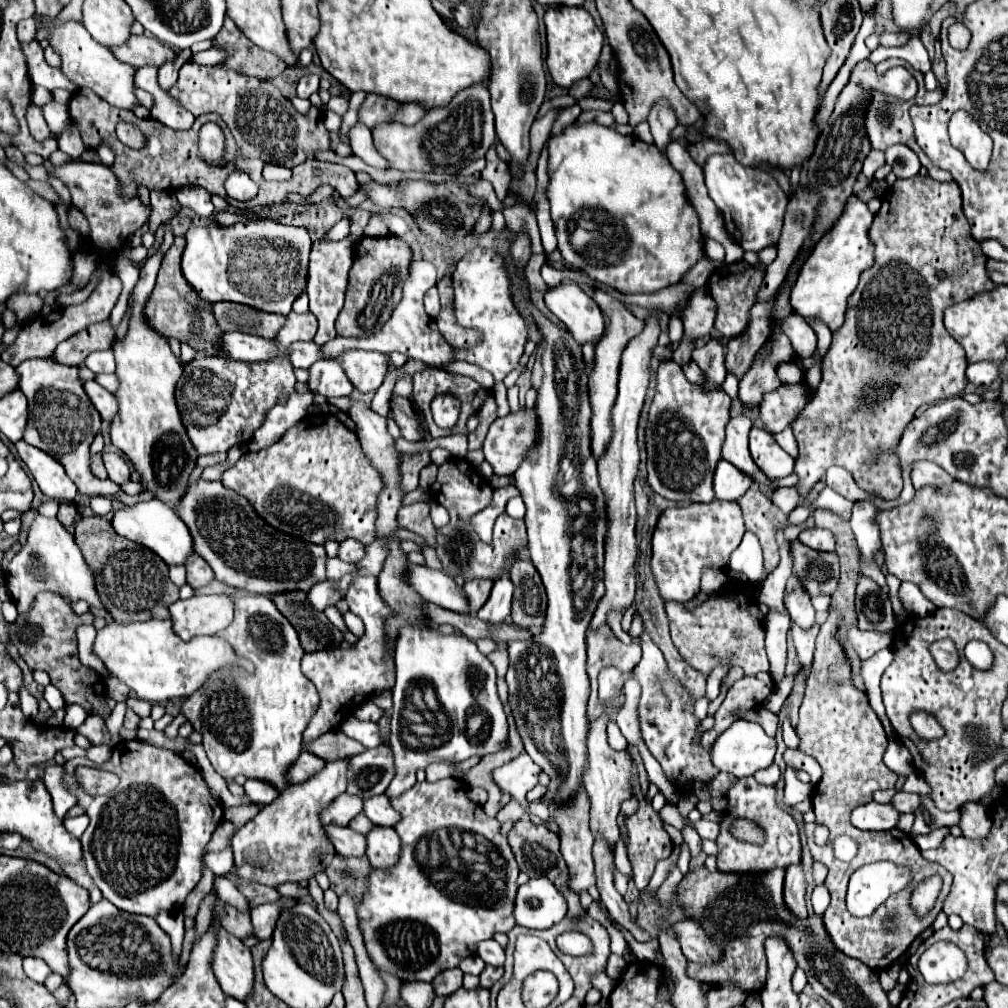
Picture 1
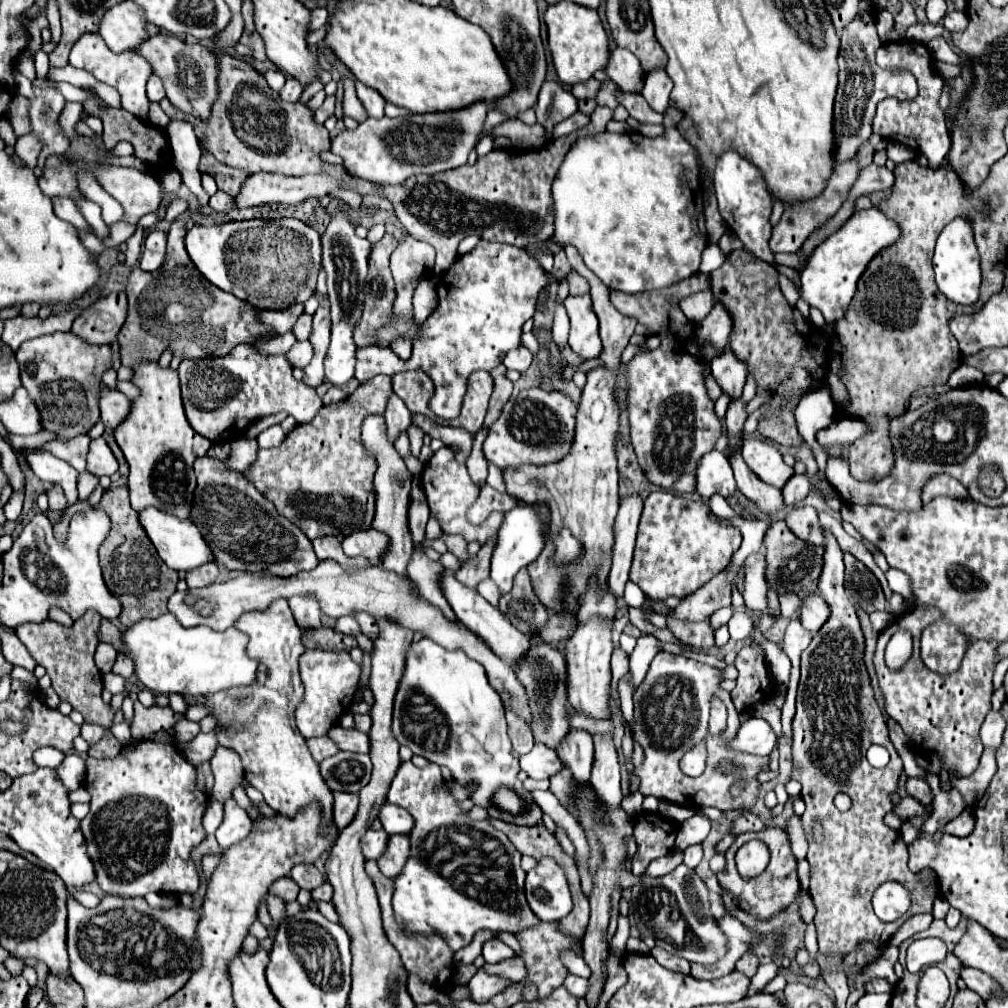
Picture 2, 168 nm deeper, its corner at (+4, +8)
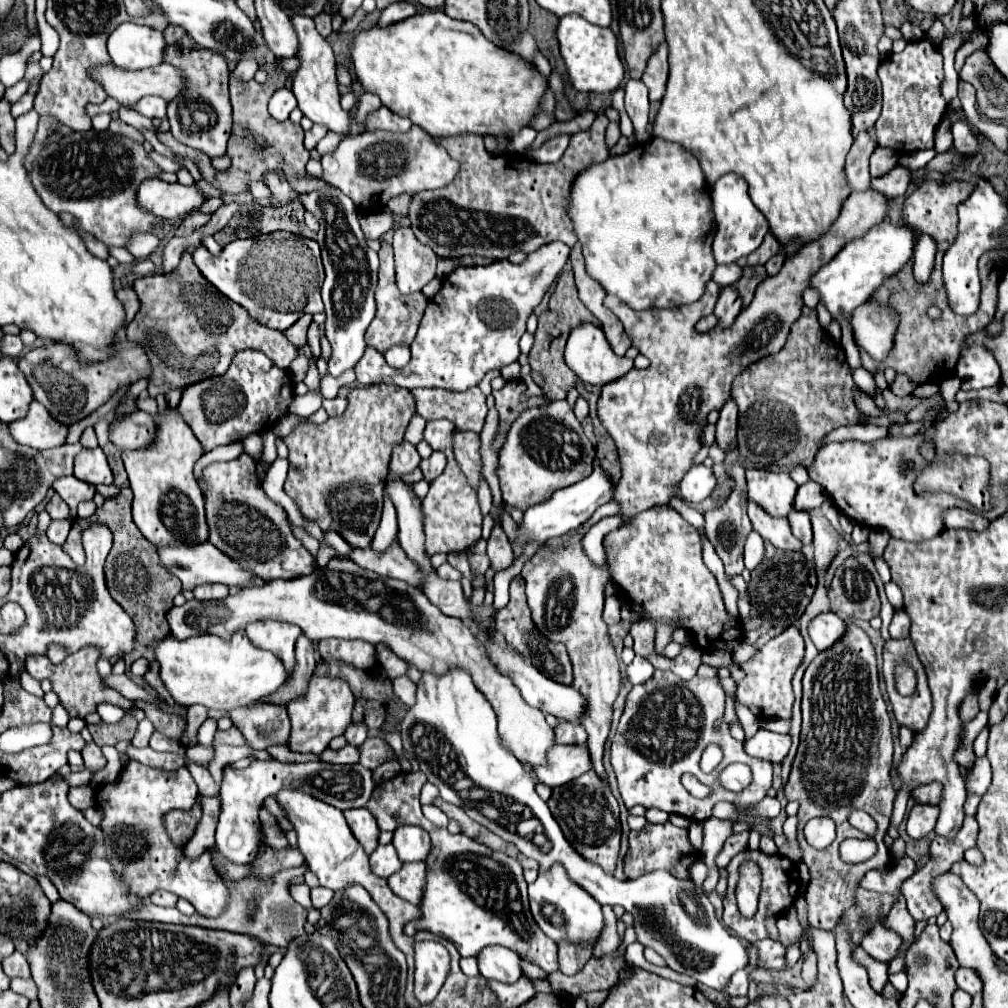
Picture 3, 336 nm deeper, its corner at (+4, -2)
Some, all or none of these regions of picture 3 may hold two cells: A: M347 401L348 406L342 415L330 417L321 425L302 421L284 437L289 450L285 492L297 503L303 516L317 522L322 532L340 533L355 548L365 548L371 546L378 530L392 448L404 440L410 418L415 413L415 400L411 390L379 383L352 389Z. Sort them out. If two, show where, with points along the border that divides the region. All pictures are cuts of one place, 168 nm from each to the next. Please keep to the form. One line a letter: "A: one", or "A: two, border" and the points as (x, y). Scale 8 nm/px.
A: one

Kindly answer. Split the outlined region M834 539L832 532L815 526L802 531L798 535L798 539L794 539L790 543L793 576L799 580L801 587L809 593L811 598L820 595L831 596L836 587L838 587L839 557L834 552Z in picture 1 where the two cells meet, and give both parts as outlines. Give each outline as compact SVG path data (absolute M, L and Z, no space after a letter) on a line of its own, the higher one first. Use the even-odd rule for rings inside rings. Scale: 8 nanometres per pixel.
M817 526L802 531L798 535L798 539L802 544L816 551L835 551L835 537L833 537L833 533Z
M799 539L790 543L792 571L809 597L831 596L838 587L839 564L835 552L810 549Z

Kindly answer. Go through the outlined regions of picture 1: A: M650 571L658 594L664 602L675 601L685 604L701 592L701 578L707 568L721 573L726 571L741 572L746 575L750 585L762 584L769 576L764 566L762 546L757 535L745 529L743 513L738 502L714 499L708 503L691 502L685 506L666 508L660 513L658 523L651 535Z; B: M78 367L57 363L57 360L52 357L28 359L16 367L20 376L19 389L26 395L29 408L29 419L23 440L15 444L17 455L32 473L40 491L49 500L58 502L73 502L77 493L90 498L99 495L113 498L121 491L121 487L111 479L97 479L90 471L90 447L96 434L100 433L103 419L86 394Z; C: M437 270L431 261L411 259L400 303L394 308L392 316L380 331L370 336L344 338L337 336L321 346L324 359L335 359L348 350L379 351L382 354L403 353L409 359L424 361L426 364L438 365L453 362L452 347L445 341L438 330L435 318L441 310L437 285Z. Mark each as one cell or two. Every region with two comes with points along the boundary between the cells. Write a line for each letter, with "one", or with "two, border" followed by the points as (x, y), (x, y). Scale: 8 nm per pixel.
A: two, border (746, 529), (743, 532), (739, 545), (730, 555), (726, 567), (727, 570)
B: two, border (22, 440), (56, 458), (79, 492)
C: two, border (435, 286), (432, 286), (422, 299), (424, 310), (434, 319)

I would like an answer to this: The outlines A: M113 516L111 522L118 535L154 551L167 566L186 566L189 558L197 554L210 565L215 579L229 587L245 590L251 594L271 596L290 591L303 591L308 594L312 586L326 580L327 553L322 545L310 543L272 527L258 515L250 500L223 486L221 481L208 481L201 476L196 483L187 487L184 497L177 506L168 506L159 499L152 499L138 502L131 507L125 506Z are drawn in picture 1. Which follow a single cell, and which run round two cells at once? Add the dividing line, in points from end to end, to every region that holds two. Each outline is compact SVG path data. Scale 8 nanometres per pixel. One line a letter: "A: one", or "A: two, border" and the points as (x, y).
A: two, border (173, 506), (173, 510), (185, 524), (191, 535), (195, 553)

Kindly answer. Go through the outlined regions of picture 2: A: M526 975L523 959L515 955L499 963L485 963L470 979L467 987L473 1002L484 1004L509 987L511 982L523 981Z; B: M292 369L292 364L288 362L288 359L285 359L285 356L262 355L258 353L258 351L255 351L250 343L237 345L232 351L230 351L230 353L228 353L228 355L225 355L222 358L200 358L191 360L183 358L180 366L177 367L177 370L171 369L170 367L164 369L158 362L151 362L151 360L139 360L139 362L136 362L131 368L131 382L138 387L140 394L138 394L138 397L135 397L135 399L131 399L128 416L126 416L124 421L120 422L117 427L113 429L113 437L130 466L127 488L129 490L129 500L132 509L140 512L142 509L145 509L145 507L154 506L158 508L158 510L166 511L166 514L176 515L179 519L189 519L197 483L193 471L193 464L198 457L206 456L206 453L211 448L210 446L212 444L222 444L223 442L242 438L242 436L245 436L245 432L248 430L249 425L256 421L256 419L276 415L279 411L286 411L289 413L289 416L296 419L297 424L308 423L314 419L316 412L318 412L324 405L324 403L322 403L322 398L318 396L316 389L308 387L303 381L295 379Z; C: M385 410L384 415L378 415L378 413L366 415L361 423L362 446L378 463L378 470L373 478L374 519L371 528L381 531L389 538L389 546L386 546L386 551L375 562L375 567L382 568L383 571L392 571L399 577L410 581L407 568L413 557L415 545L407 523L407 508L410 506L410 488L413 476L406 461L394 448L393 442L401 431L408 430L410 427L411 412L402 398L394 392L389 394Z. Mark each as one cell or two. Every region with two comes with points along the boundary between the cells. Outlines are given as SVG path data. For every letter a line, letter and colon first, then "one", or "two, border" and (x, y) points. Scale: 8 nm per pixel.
A: two, border (481, 968), (490, 974), (506, 978), (510, 982)
B: two, border (177, 370), (180, 396), (186, 419), (194, 431), (205, 436), (212, 443)
C: two, border (384, 415), (388, 437), (392, 442)

